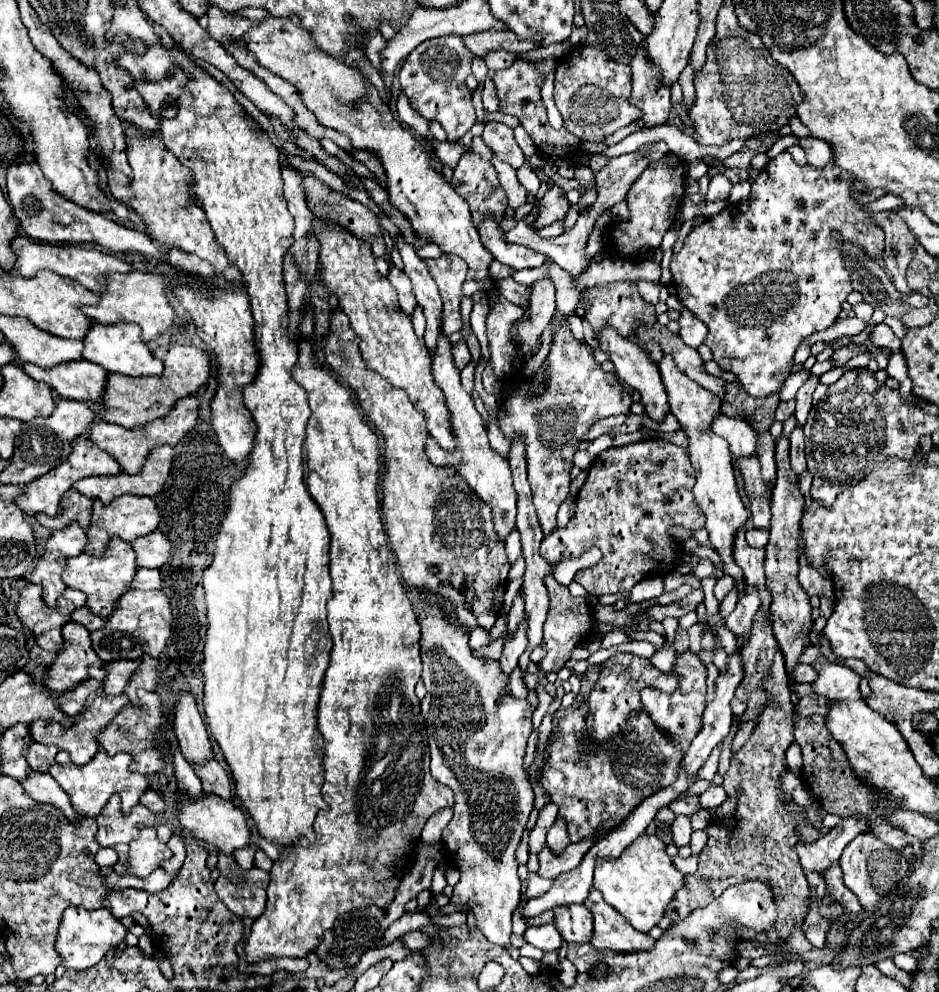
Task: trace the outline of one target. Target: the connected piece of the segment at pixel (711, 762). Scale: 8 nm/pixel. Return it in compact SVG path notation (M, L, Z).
M720 746L712 752L712 756L702 764L702 768L700 768L700 772L696 774L696 780L694 782L698 782L698 780L712 780L714 778L714 774L716 774L716 770L718 770L718 754L720 754Z

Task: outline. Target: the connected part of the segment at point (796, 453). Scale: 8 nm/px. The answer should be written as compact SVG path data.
M798 424L790 434L790 464L792 470L800 476L806 470L806 454L804 454L804 432Z

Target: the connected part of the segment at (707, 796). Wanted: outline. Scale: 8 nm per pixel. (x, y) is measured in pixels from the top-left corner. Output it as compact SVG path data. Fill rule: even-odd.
M710 786L702 796L700 796L700 806L704 810L712 810L716 806L720 806L726 800L726 792L722 786Z

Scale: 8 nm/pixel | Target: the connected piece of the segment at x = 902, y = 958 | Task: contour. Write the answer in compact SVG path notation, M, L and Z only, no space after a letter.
M912 953L898 954L894 958L894 963L907 972L913 972L918 967L918 961L912 956Z

